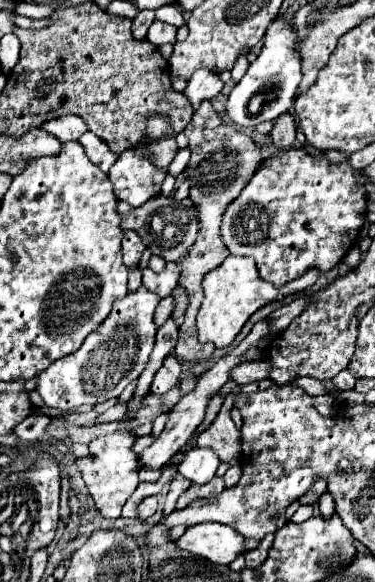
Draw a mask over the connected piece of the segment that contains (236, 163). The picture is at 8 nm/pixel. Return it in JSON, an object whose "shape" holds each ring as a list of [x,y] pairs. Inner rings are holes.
{"shape":[[[203,102],[201,108],[193,114],[191,122],[185,128],[185,134],[189,138],[189,148],[191,148],[191,158],[185,168],[185,178],[189,182],[189,198],[197,208],[199,214],[199,232],[195,238],[195,244],[183,258],[177,260],[181,274],[179,274],[179,286],[187,292],[189,296],[189,306],[185,310],[185,322],[179,328],[179,342],[175,346],[175,354],[179,360],[197,364],[205,362],[213,356],[215,346],[211,342],[201,344],[197,338],[197,326],[195,326],[195,316],[199,312],[199,306],[203,302],[203,276],[211,272],[213,268],[221,266],[223,260],[229,256],[227,246],[221,240],[221,220],[223,212],[227,206],[239,196],[239,192],[245,188],[245,184],[251,180],[251,176],[257,172],[261,164],[261,148],[255,144],[255,140],[233,126],[225,124],[221,116],[213,110],[211,102]]]}

